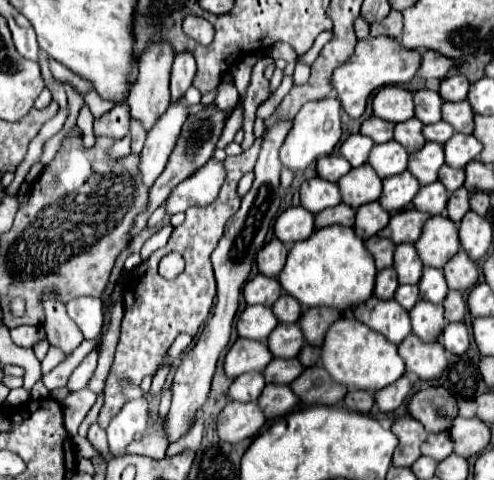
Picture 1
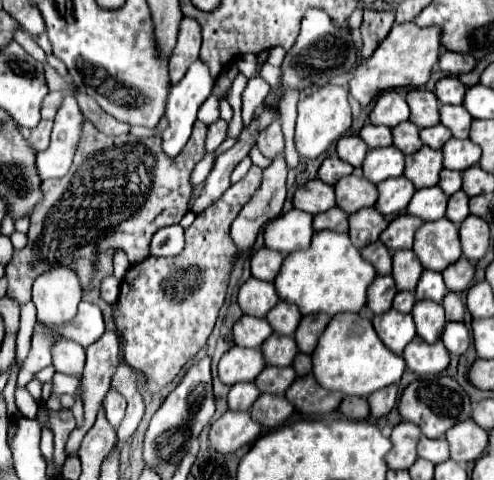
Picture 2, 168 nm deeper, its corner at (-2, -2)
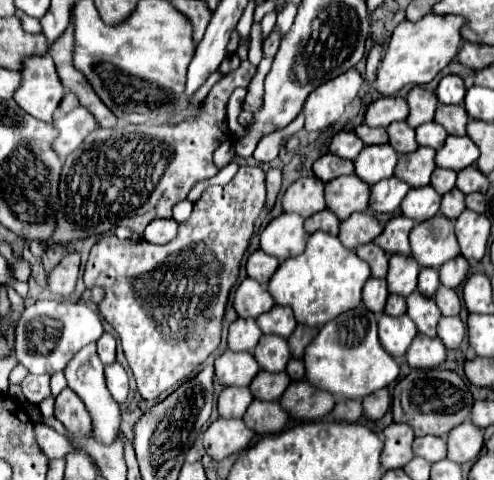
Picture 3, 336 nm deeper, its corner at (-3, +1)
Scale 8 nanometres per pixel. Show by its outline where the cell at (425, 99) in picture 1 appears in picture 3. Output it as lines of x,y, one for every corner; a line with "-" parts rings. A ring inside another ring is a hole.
414,86
408,92
408,106
410,106
410,114
408,114
406,122
412,128
418,128
420,124
434,120
434,114
438,108
438,98
434,92
430,92
422,86

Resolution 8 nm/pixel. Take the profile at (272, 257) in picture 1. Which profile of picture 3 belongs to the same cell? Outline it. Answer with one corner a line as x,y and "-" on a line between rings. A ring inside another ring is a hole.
256,250
248,256
248,262
246,262
246,270
248,270
248,276
258,280
260,284
268,284
268,280
272,278
272,274
276,272
280,260
276,256
270,256
262,250

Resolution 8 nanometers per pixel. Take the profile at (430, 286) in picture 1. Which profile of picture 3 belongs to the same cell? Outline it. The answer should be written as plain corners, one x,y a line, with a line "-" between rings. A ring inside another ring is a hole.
422,268
420,278
418,278
418,292
432,298
436,290
440,288
440,276
436,268

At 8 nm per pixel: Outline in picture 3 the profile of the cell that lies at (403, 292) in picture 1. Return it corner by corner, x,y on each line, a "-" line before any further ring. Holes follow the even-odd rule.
390,294
388,296
388,302
386,302
386,310
388,314
392,316
400,316
400,314
406,314
406,298
404,296
398,296
398,294

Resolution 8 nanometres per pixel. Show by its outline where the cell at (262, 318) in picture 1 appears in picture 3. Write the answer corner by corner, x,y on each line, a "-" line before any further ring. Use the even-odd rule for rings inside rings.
238,318
236,322
230,324
228,332
228,348
232,350
246,350
252,352
262,336
260,326
256,324
254,318

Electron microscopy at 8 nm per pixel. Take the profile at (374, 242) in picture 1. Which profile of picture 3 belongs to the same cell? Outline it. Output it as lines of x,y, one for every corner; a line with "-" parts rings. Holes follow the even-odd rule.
372,242
364,244
364,246
358,246
356,254
370,264
372,276
386,278
386,274
388,274
388,254
380,246
376,246

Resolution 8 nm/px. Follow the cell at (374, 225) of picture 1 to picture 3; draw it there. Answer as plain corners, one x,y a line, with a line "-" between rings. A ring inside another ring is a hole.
354,212
340,224
340,240
354,250
360,244
372,242
382,232
382,224
368,212

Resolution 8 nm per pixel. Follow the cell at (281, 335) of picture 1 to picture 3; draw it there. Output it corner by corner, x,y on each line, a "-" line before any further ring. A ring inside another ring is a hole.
262,336
256,352
254,352
256,362
260,362
262,370
272,370
272,372
282,372
286,370
286,364
290,360
290,348
288,342
280,336

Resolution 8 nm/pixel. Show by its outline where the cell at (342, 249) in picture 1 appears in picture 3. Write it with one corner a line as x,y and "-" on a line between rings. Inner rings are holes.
314,232
300,256
288,258
278,266
276,274
270,278
268,292
276,298
276,304
292,306
300,324
324,326
344,310
352,310
362,302
362,288
368,278
368,262
360,260
354,250
342,246
338,236

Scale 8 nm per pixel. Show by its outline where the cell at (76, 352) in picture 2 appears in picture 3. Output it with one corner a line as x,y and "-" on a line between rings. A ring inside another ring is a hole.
94,344
84,346
68,362
68,366
64,368
64,376
68,380
68,388
72,388
80,396
80,400
84,402
84,406
86,406
90,418
92,418
92,436
96,438
96,442
110,446
120,432
120,408
114,402
114,398
108,394
108,388
106,388
106,382
104,382
104,368
100,366
96,346

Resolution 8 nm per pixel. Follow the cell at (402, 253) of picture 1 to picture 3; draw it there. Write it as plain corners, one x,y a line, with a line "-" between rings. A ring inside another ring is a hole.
392,254
390,256
390,270
386,276
388,292
400,294
400,296
410,296
416,290
418,272
420,272
420,264
412,254
410,256

